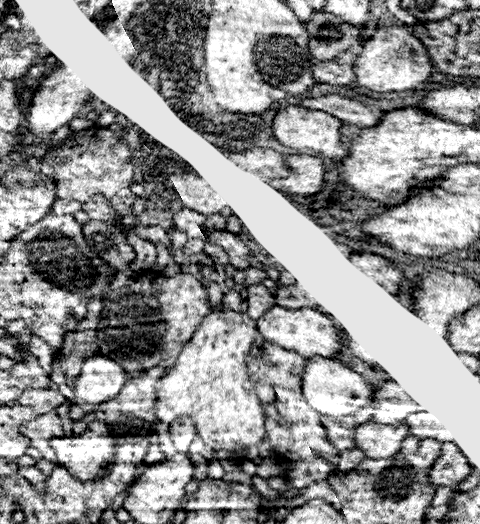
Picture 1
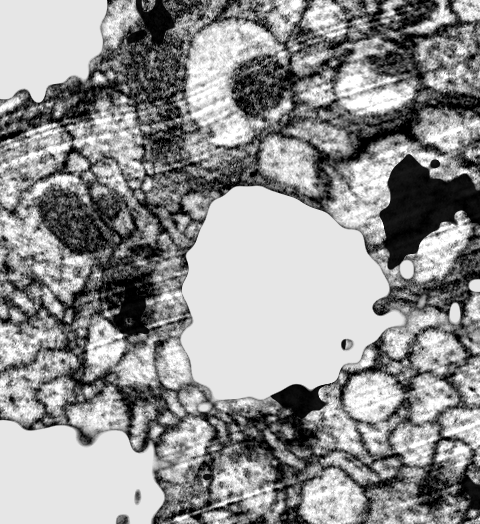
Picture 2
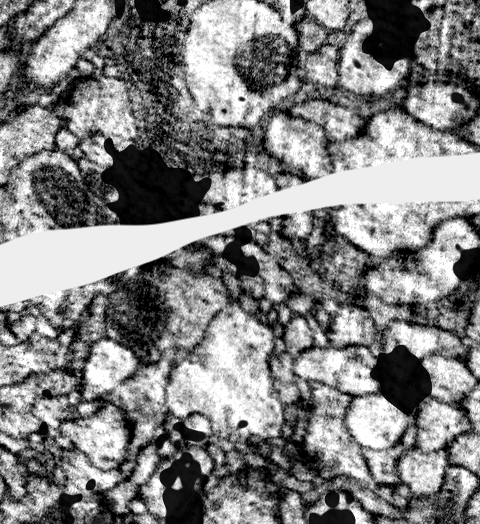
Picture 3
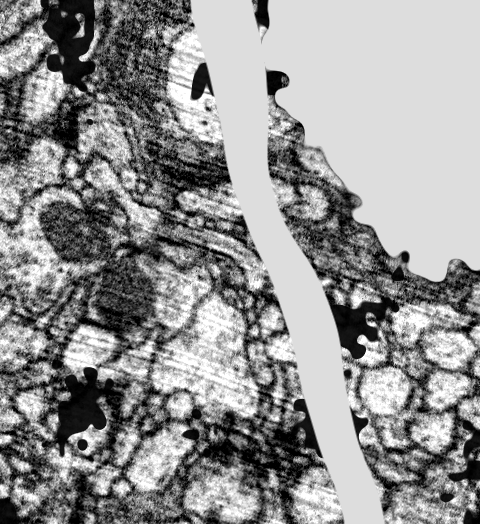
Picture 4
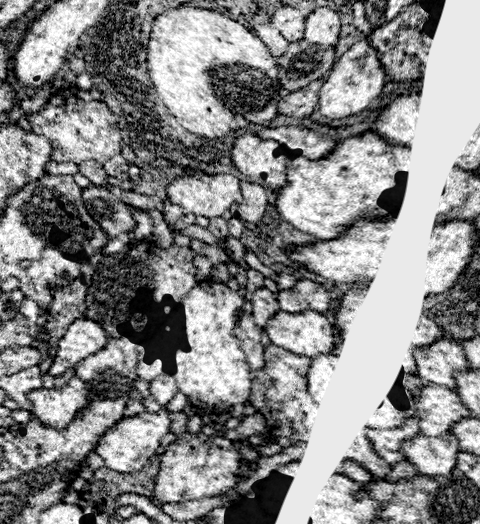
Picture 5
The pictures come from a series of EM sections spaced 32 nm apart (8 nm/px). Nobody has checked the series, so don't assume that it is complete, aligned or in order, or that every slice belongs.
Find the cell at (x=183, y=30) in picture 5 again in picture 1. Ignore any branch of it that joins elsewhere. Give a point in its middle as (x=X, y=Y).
(x=255, y=47)

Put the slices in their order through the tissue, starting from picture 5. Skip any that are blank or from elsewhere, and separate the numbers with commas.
5, 1, 2, 3, 4

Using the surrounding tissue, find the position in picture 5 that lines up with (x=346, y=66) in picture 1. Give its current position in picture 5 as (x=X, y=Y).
(x=314, y=95)

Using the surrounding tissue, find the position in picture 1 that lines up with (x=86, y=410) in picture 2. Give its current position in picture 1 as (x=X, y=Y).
(x=74, y=445)

